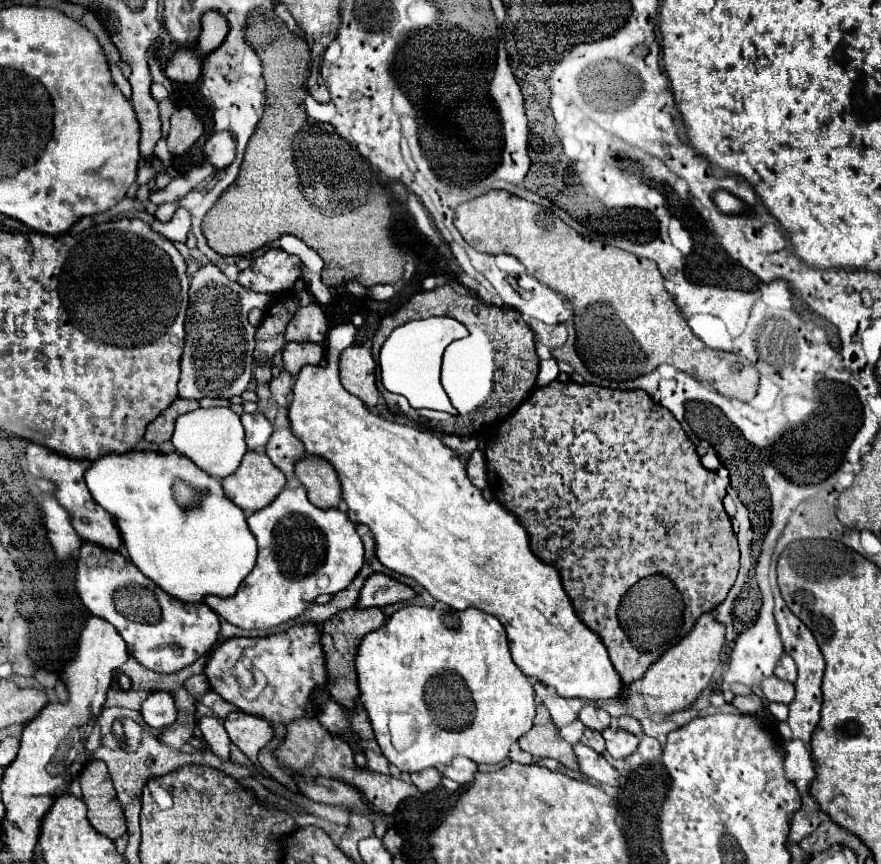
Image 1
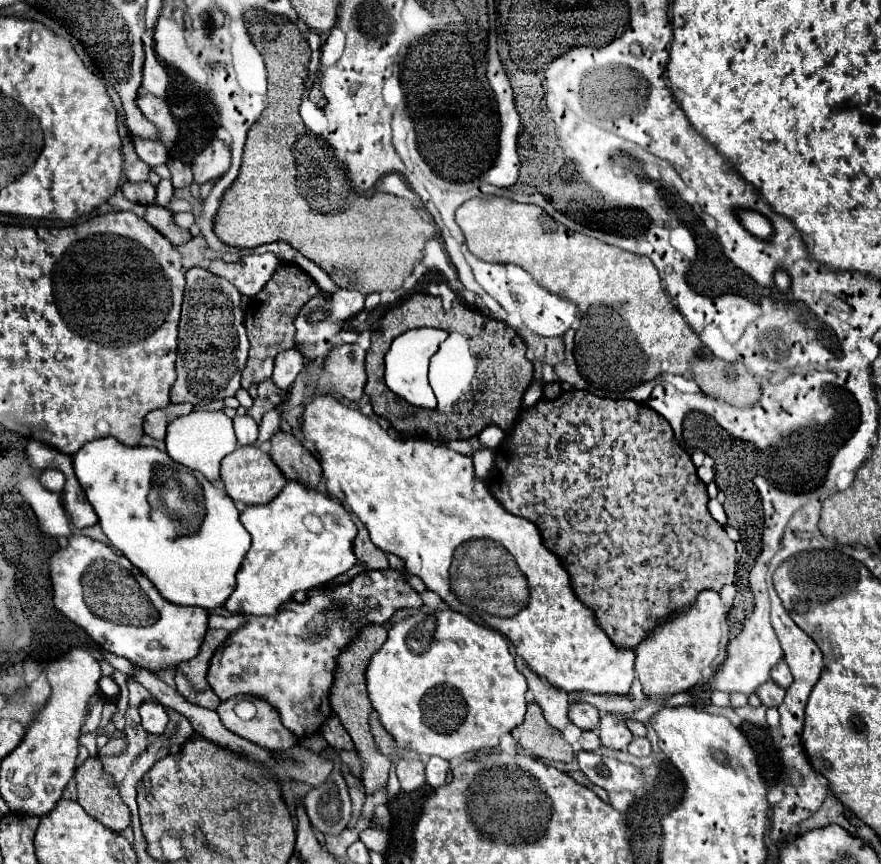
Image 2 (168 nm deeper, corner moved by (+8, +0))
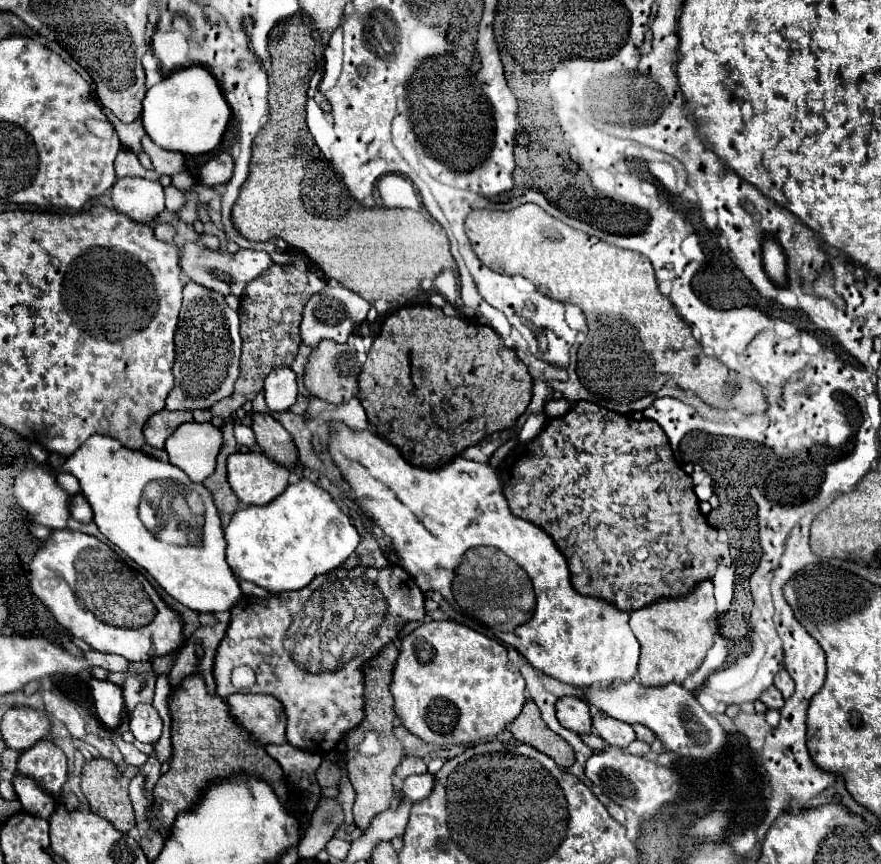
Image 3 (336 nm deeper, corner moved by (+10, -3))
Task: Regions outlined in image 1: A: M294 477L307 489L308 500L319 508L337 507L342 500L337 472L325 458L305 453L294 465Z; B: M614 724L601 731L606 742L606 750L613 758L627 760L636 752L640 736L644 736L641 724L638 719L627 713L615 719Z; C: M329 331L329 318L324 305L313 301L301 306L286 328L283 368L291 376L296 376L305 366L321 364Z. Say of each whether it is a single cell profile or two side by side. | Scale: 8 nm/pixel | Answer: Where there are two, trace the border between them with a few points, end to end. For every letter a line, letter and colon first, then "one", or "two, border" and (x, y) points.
A: one
B: two, border (614, 725), (626, 729), (639, 737)
C: two, border (287, 343), (289, 341), (312, 341), (324, 344)

